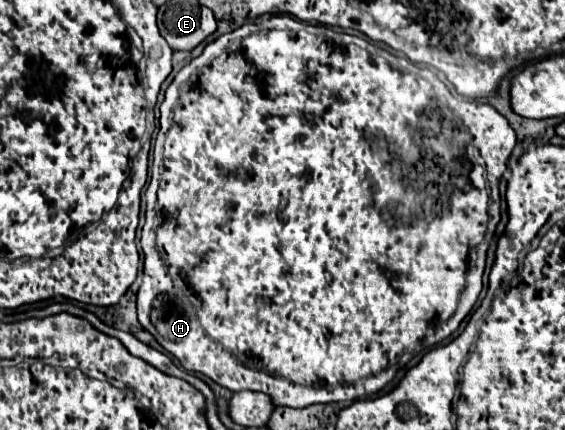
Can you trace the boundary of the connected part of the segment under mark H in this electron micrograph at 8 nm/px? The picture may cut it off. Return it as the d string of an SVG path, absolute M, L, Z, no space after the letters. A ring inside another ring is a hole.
M272 16L268 22L244 24L210 42L198 58L188 62L176 74L174 82L167 88L160 106L160 128L153 148L152 179L145 192L146 223L140 242L144 250L144 276L138 290L140 324L164 350L176 356L186 370L202 372L232 392L254 390L270 394L274 404L292 408L368 398L394 378L390 370L400 366L406 356L412 358L416 352L432 348L460 326L483 287L486 253L481 248L484 242L489 244L495 237L501 219L499 182L516 146L516 134L508 120L490 104L458 94L454 84L440 70L428 64L416 64L398 50L392 56L356 36L330 34L328 40L326 34L310 34L300 26L306 24L290 16ZM288 28L300 30L292 32ZM450 100L466 100L466 104L462 102L462 108L452 108ZM440 138L446 138L450 144L440 146ZM444 172L452 172L452 176L448 178Z

